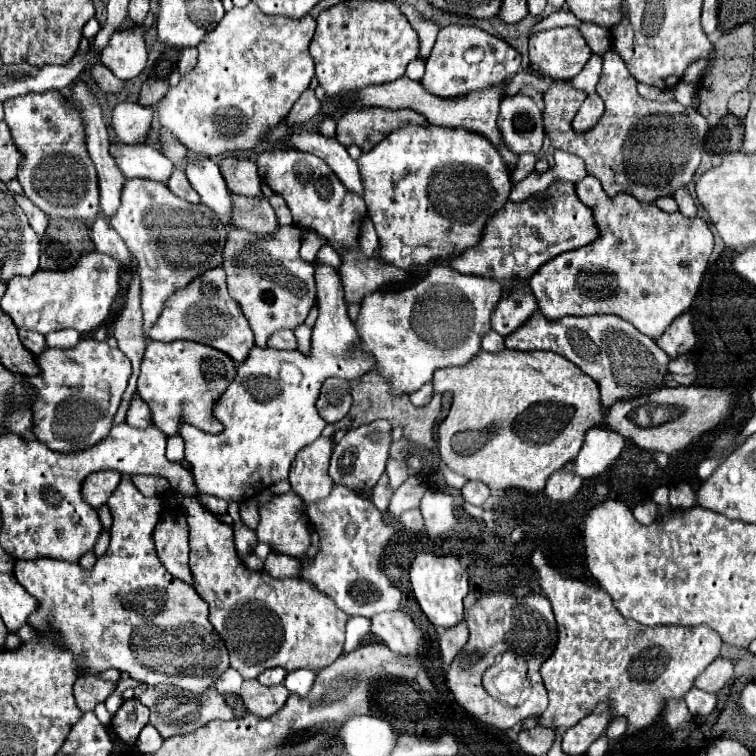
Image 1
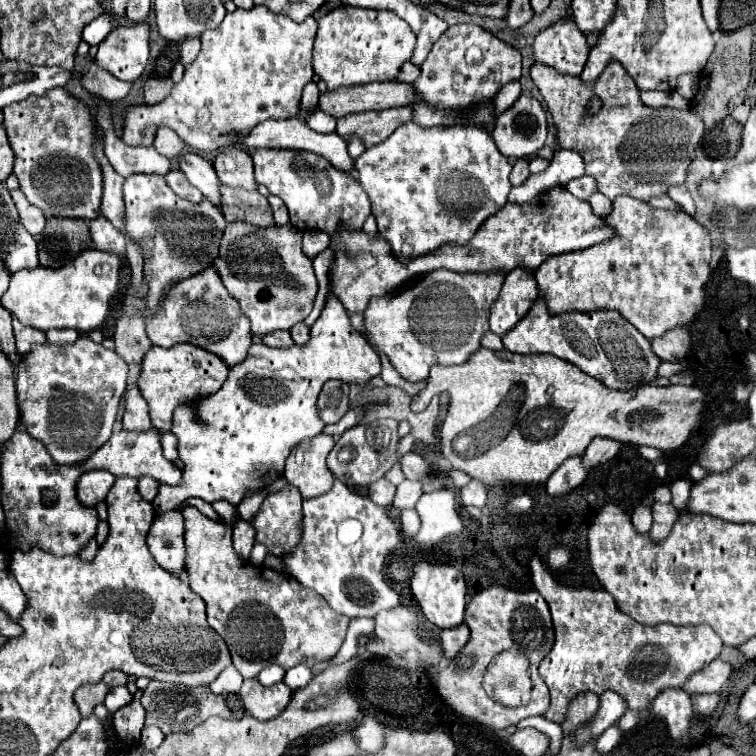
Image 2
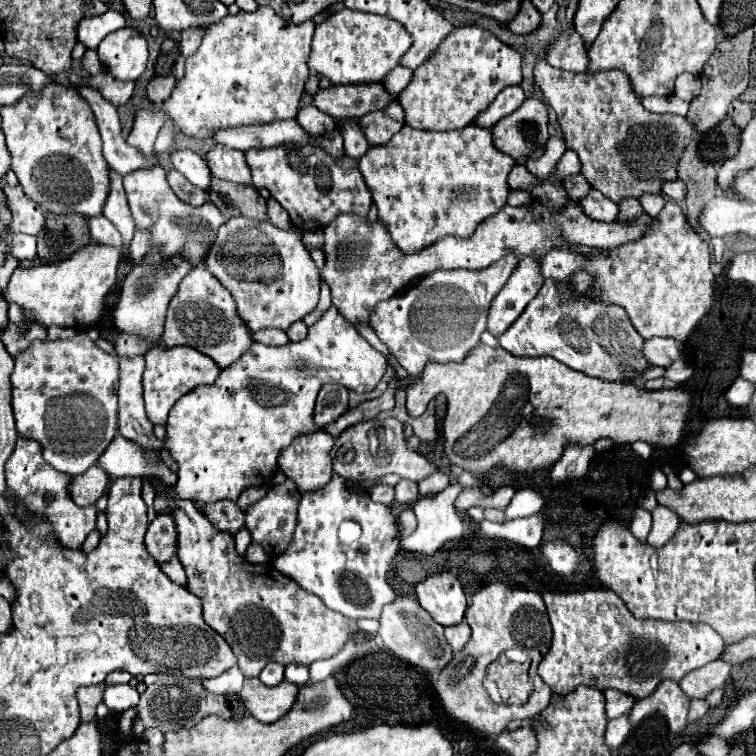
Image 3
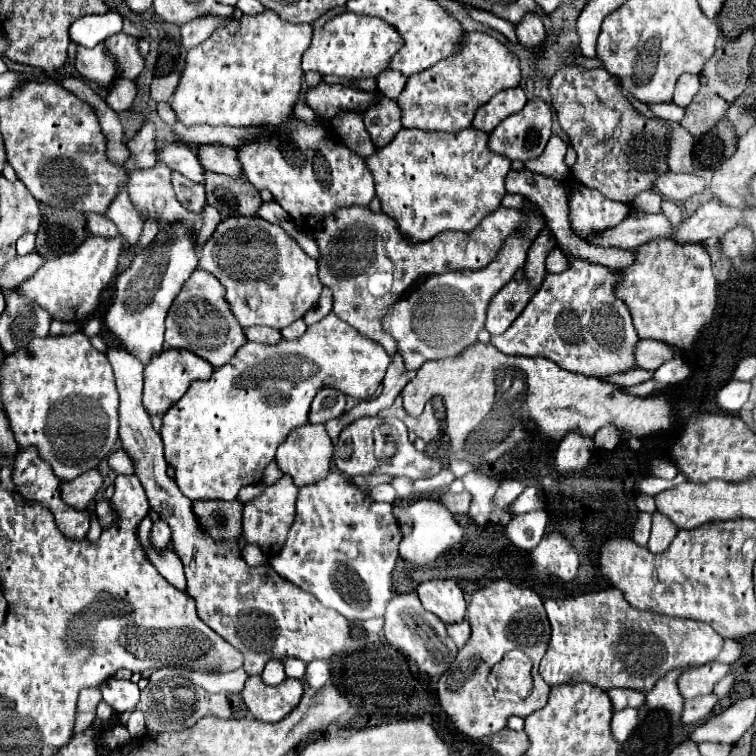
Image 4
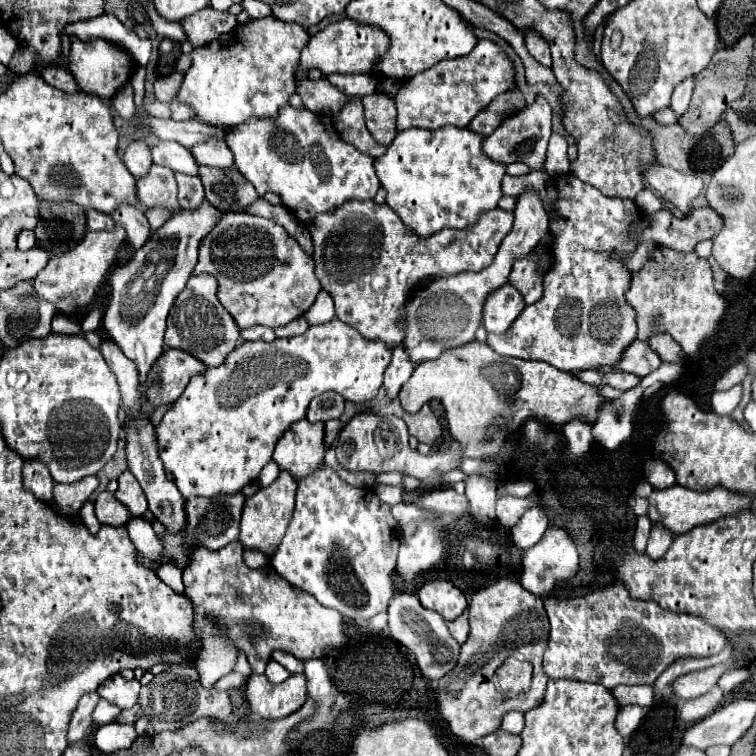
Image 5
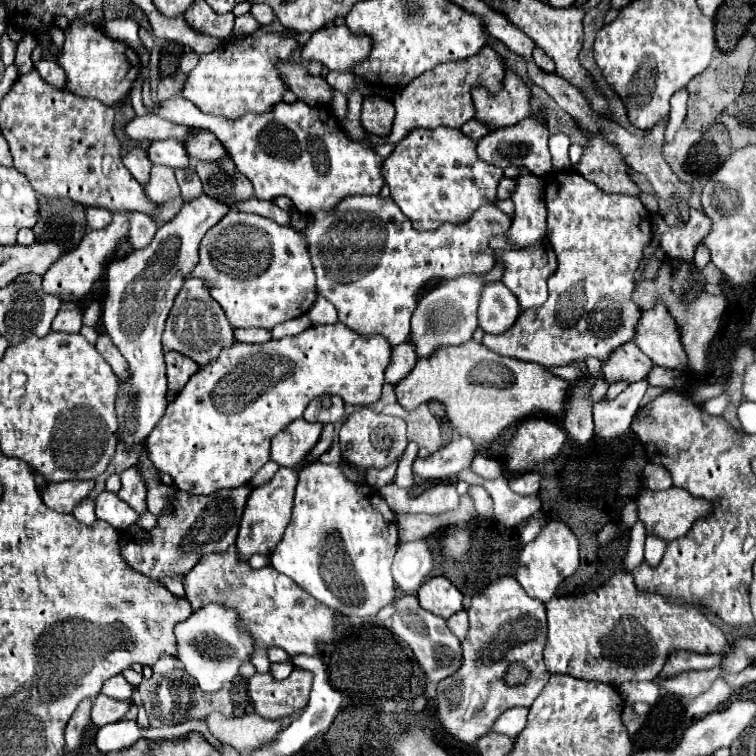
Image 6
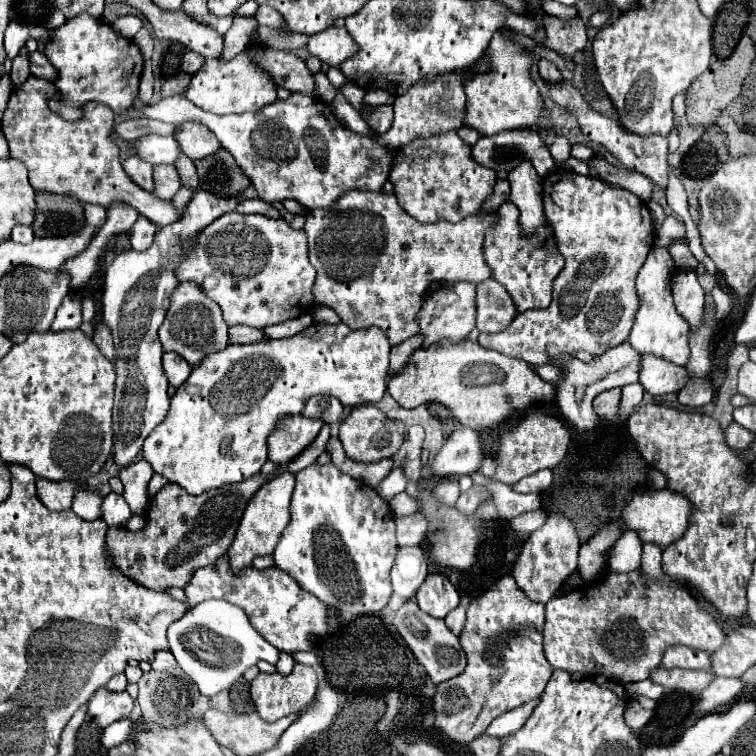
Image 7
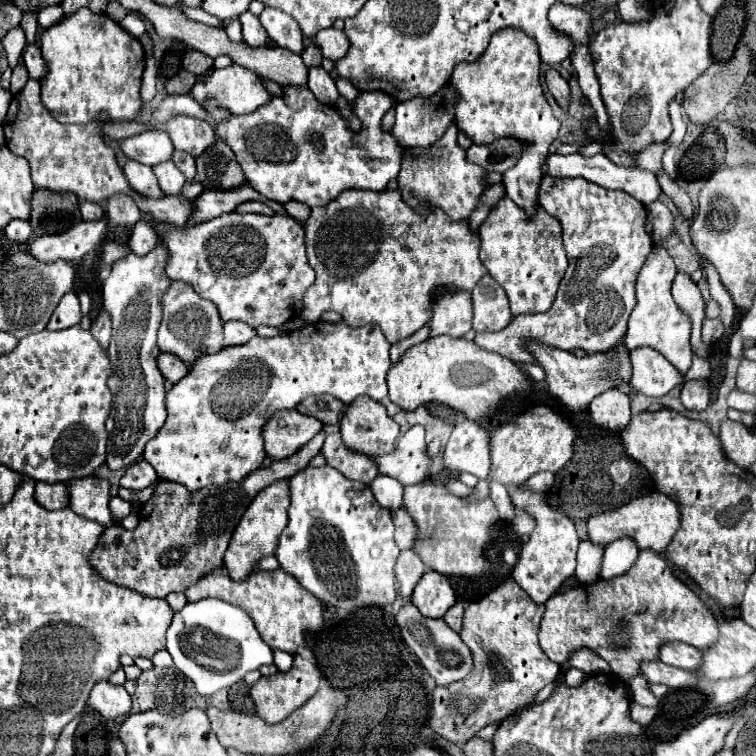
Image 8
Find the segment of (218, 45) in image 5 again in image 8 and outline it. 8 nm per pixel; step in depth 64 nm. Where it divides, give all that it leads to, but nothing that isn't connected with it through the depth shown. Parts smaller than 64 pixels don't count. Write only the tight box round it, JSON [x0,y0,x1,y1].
[190,64,272,114]

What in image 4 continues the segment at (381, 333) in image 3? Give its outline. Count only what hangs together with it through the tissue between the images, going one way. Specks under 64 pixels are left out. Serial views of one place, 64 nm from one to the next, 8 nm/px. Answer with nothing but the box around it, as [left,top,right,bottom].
[382,204,544,372]

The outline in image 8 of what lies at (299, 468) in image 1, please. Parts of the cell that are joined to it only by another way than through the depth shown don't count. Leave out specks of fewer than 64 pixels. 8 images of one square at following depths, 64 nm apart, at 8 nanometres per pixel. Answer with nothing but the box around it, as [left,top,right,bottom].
[264,410,320,460]

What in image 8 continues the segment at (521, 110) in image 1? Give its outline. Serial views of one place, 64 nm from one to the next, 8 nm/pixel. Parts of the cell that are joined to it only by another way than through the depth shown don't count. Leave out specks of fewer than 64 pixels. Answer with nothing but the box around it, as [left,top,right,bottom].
[466,138,526,174]

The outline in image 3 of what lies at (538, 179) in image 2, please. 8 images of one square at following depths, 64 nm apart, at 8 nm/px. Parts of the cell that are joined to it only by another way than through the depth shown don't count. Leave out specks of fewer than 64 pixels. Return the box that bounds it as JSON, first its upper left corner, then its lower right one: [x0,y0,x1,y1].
[508,150,582,206]

